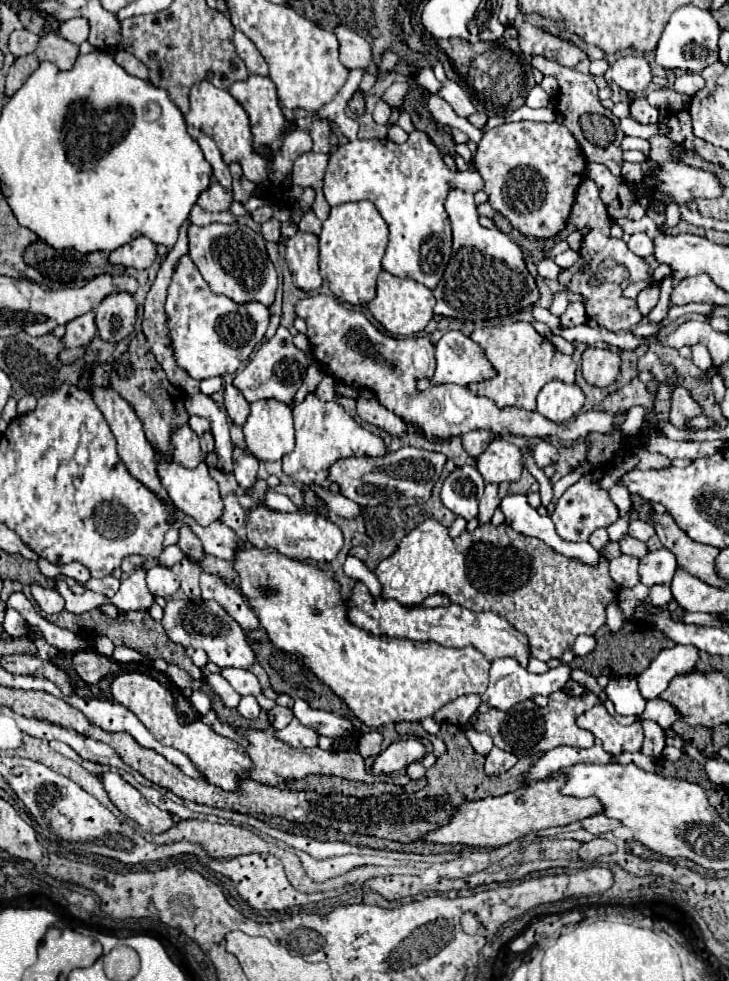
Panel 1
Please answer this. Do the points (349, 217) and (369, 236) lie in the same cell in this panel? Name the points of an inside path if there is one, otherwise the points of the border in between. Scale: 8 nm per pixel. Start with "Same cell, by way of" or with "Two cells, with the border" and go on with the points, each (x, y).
Same cell, by way of (363, 228)

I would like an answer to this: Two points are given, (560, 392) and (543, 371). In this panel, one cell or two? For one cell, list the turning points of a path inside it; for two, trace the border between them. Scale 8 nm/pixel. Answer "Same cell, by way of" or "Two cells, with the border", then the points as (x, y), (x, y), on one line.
Two cells, with the border (537, 410), (538, 393), (540, 393), (540, 389), (548, 381), (560, 380), (564, 381), (564, 383), (575, 383)

